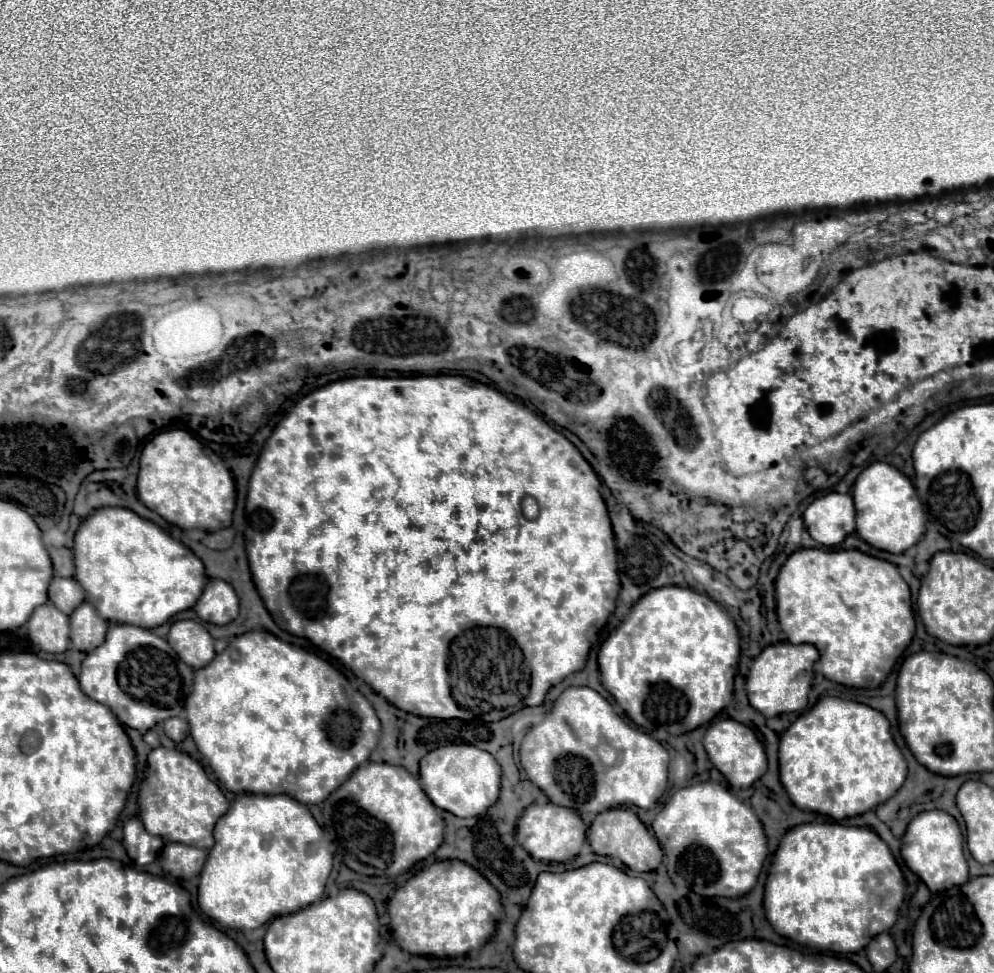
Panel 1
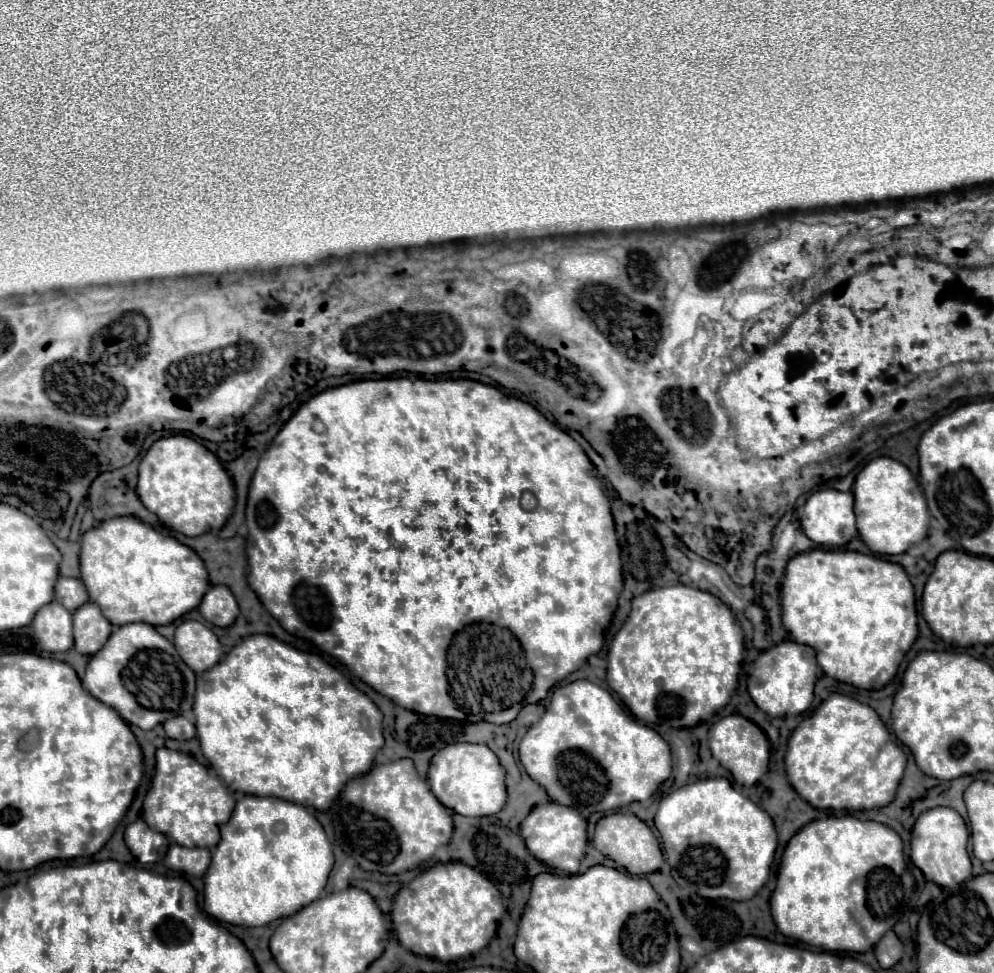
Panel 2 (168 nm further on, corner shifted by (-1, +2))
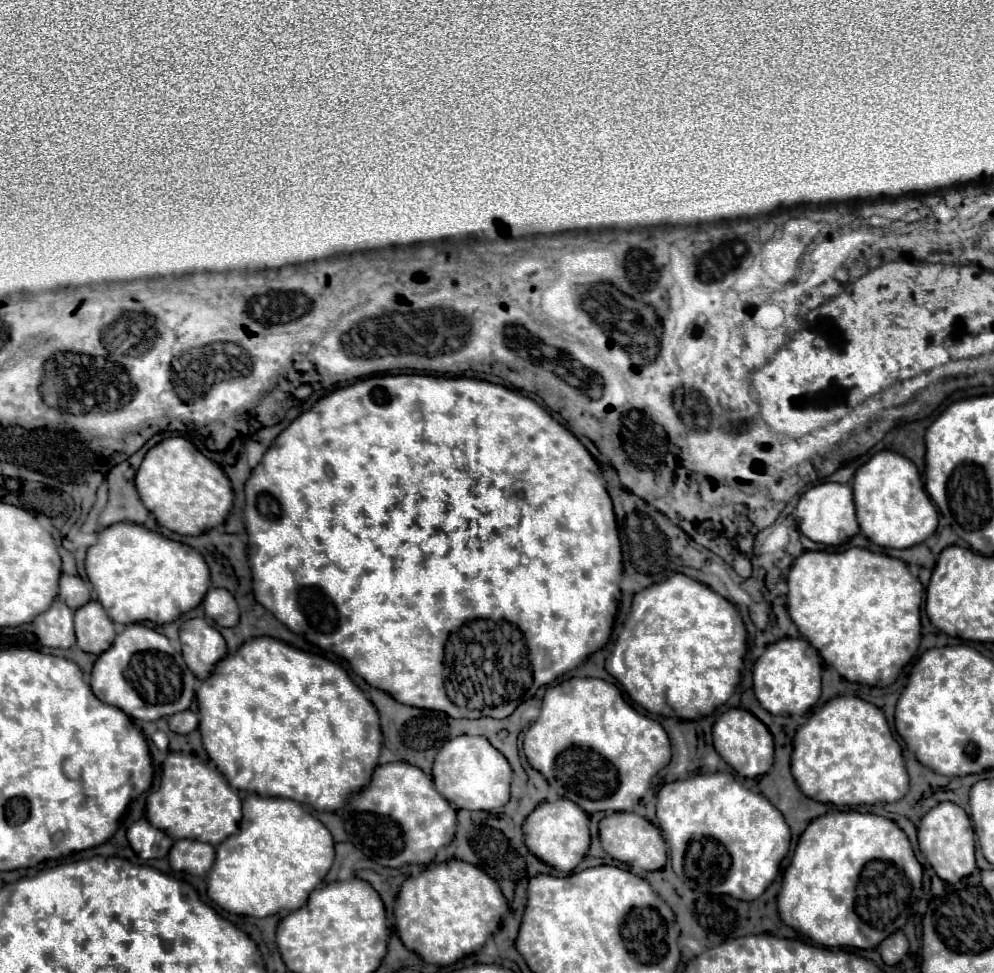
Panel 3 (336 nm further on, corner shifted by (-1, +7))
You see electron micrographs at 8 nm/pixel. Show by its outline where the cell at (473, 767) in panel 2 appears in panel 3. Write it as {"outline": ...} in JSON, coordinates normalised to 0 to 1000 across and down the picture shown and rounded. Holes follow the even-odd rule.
{"outline":[[[463,755],[453,760],[439,776],[435,790],[437,809],[447,817],[459,831],[473,834],[495,834],[511,825],[515,790],[509,778],[497,770],[489,757]]]}

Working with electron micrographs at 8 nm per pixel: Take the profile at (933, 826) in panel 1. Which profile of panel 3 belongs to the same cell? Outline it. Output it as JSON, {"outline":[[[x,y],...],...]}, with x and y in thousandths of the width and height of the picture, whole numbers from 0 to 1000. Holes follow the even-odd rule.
{"outline":[[[944,825],[928,840],[924,850],[924,868],[932,885],[942,895],[942,899],[952,908],[964,908],[966,903],[978,899],[982,893],[978,844],[972,838],[972,834],[960,825]]]}

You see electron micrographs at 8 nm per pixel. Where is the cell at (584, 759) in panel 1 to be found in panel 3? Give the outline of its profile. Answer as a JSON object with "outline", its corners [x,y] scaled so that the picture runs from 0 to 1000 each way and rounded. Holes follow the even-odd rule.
{"outline":[[[577,696],[563,704],[551,706],[543,737],[527,755],[527,776],[549,803],[590,836],[598,834],[636,834],[648,819],[656,799],[674,784],[674,762],[666,745],[634,727],[620,704],[596,696]]]}

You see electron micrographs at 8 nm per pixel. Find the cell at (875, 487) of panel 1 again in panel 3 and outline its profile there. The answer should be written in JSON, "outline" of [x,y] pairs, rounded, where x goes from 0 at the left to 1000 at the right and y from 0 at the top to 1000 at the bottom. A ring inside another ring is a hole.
{"outline":[[[885,464],[859,488],[859,519],[867,548],[881,560],[893,564],[913,564],[934,554],[944,542],[944,527],[934,513],[922,478],[899,466]]]}

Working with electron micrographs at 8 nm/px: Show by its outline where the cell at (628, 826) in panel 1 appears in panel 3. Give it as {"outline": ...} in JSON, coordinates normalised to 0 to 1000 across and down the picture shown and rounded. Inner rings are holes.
{"outline":[[[612,836],[604,848],[604,866],[606,873],[616,881],[622,883],[634,891],[642,891],[648,895],[660,895],[666,893],[670,887],[670,866],[664,858],[664,854],[648,840],[640,836]]]}

